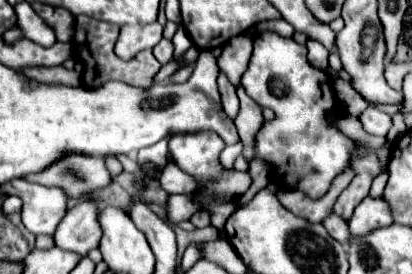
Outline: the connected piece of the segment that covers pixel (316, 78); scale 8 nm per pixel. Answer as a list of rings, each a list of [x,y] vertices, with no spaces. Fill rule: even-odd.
[[[274,32],[256,34],[242,86],[260,106],[274,110],[274,120],[266,120],[256,134],[254,158],[272,166],[272,178],[280,178],[282,186],[300,190],[316,200],[328,192],[334,178],[346,168],[352,168],[354,174],[372,172],[374,178],[384,172],[386,166],[374,150],[360,154],[358,144],[338,130],[334,124],[338,106],[332,78],[324,70],[312,68],[306,60],[304,46],[296,44],[292,38],[282,38]]]

